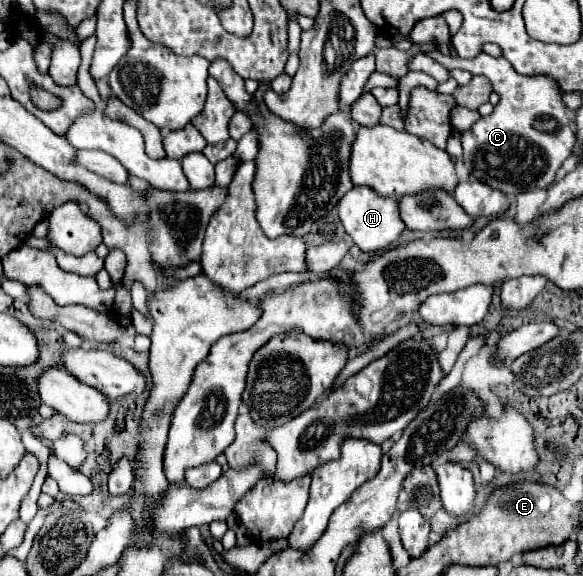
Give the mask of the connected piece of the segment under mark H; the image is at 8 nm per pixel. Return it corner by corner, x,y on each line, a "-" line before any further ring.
354,187
338,201
338,213
340,221
344,225
344,231
352,237
352,241
368,253
388,251
394,241
404,233
406,225
402,225
400,211
398,211
398,199
392,197
380,197
370,187

